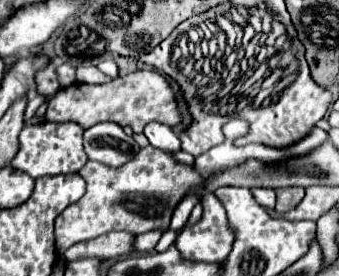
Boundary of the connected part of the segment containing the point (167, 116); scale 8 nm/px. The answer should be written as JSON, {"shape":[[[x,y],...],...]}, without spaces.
{"shape":[[[134,71],[126,77],[118,77],[106,85],[84,85],[74,83],[70,87],[60,89],[50,101],[46,111],[48,121],[76,121],[84,129],[100,123],[100,121],[116,121],[122,127],[130,125],[134,133],[142,133],[146,123],[158,121],[164,125],[180,123],[180,113],[176,109],[174,93],[158,71]]]}

